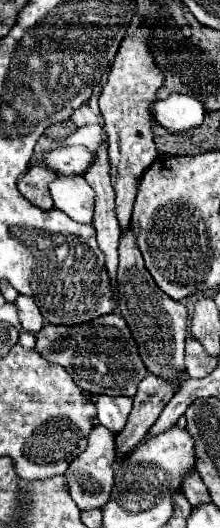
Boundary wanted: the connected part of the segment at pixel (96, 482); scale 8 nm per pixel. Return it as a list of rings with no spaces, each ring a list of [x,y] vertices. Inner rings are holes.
[[[95,425],[91,429],[91,435],[87,437],[87,449],[73,459],[73,463],[67,467],[65,471],[65,479],[67,479],[67,489],[71,499],[77,503],[79,509],[101,509],[107,501],[109,501],[109,493],[113,487],[113,461],[115,461],[115,435],[103,427],[103,425]]]

